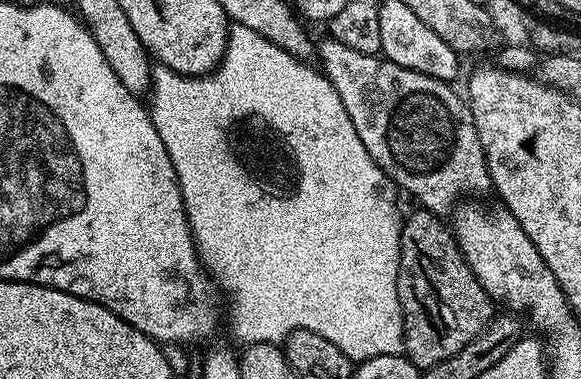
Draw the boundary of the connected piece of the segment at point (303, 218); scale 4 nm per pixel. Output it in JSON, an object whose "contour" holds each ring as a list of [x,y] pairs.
{"contour":[[[232,24],[227,35],[227,50],[223,56],[223,64],[211,70],[209,75],[186,77],[161,64],[156,64],[152,68],[149,112],[153,119],[153,127],[157,127],[157,135],[161,135],[161,143],[165,143],[165,151],[169,151],[169,159],[173,159],[173,167],[177,173],[183,173],[183,183],[180,187],[181,195],[187,193],[187,198],[183,200],[185,205],[191,205],[191,209],[207,209],[207,213],[227,213],[227,249],[235,249],[235,257],[231,257],[231,261],[243,261],[243,285],[247,285],[247,337],[263,337],[265,343],[279,345],[286,342],[287,336],[293,331],[304,329],[329,339],[333,347],[341,347],[341,351],[345,351],[345,355],[353,363],[377,359],[377,355],[400,355],[403,353],[403,312],[397,295],[397,275],[399,274],[399,236],[403,230],[403,221],[401,213],[399,217],[399,205],[395,202],[397,189],[386,171],[369,155],[369,151],[365,149],[365,143],[361,143],[361,135],[357,135],[357,127],[353,127],[353,119],[349,119],[349,111],[345,111],[345,103],[341,103],[341,95],[337,95],[333,83],[329,83],[329,79],[318,68],[310,69],[311,67],[308,62],[299,61],[293,55],[283,51],[281,47],[277,47],[277,43],[257,35],[257,31],[249,31],[249,27]]]}

